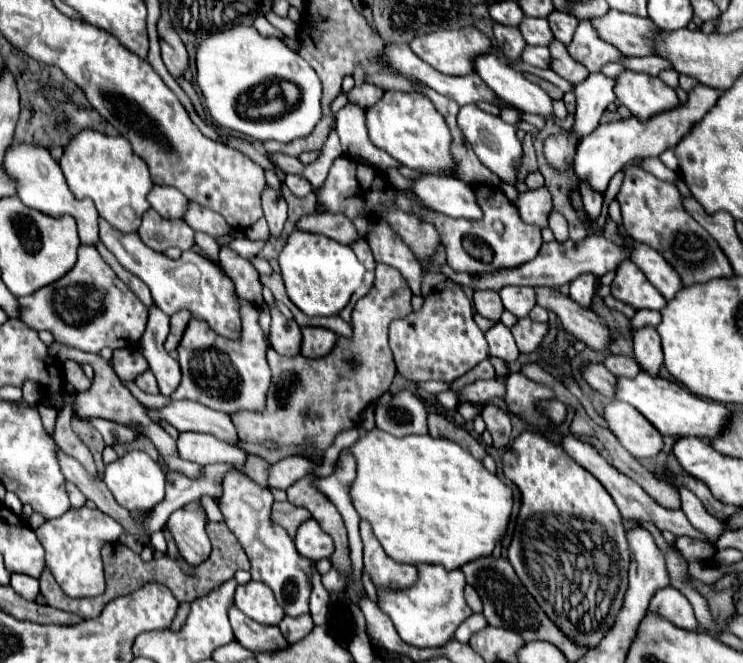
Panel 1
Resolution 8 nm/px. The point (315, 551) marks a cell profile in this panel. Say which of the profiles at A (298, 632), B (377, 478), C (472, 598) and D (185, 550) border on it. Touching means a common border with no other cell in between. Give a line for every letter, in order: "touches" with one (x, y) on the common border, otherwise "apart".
A: apart
B: apart
C: apart
D: apart

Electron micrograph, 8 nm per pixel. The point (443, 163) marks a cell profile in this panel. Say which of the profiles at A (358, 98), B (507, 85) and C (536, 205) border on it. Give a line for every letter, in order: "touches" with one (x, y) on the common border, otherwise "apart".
A: touches (376, 103)
B: apart
C: apart

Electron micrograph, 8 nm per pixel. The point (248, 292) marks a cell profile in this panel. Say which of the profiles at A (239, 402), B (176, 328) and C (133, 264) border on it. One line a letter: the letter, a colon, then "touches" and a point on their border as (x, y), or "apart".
A: touches (249, 301)
B: apart
C: touches (231, 280)

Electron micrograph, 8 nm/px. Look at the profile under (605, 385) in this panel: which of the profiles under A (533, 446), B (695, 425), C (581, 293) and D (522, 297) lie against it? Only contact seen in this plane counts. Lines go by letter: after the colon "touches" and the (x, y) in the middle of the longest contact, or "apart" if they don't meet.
A: apart
B: touches (614, 387)
C: apart
D: apart

